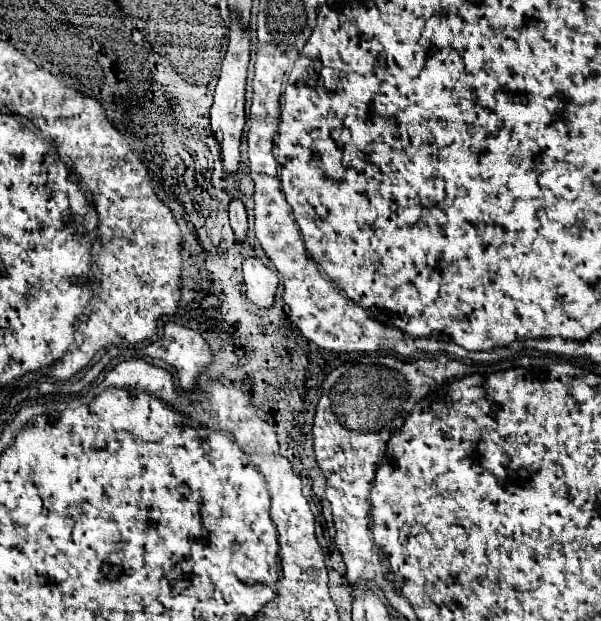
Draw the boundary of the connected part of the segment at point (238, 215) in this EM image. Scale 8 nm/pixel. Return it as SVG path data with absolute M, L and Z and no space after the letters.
M238 197L232 199L232 203L230 203L230 225L232 225L238 241L244 241L246 229L248 229L248 225L246 225L246 207L244 207L242 199L238 199Z

